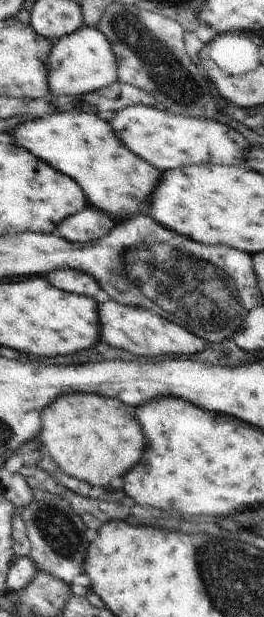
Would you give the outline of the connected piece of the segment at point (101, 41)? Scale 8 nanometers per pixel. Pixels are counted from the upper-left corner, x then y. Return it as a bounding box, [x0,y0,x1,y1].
[47,26,118,96]

